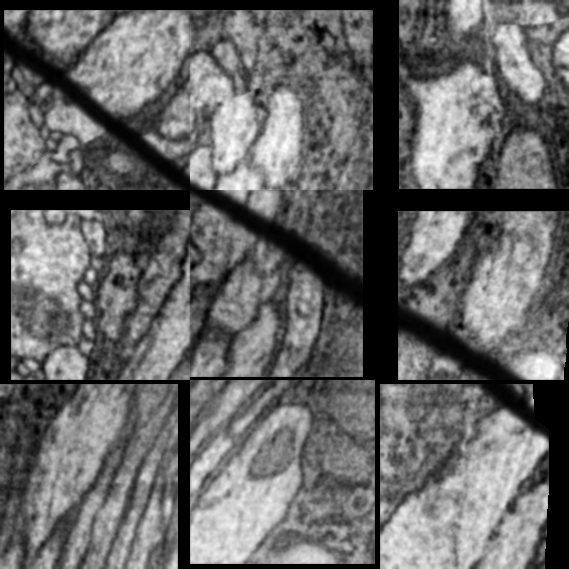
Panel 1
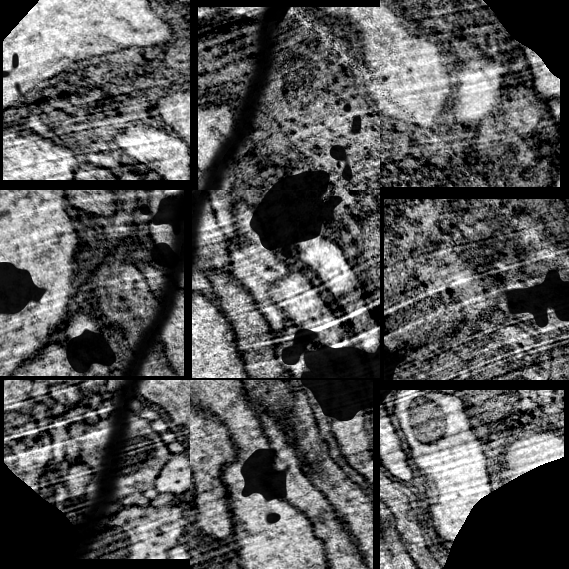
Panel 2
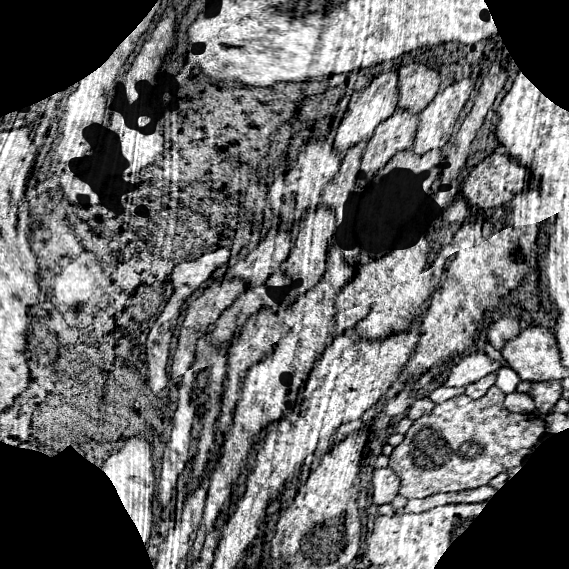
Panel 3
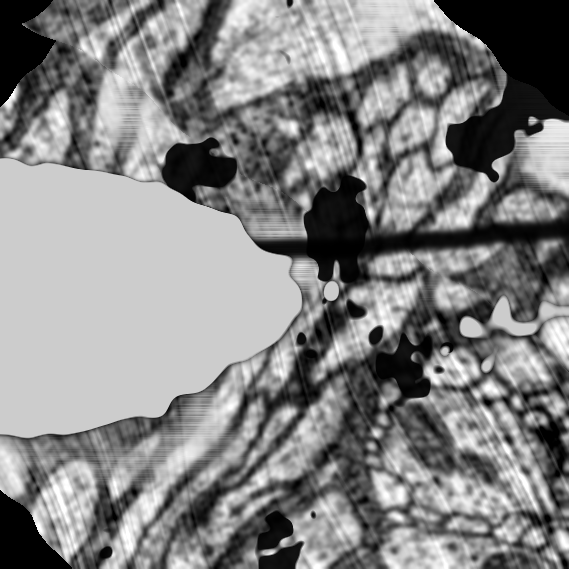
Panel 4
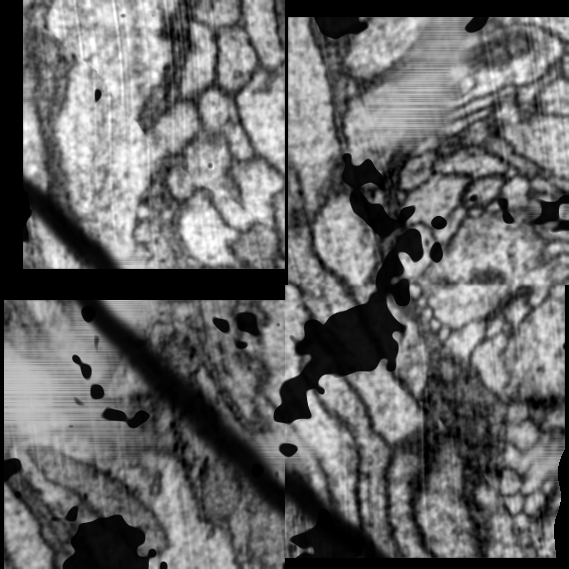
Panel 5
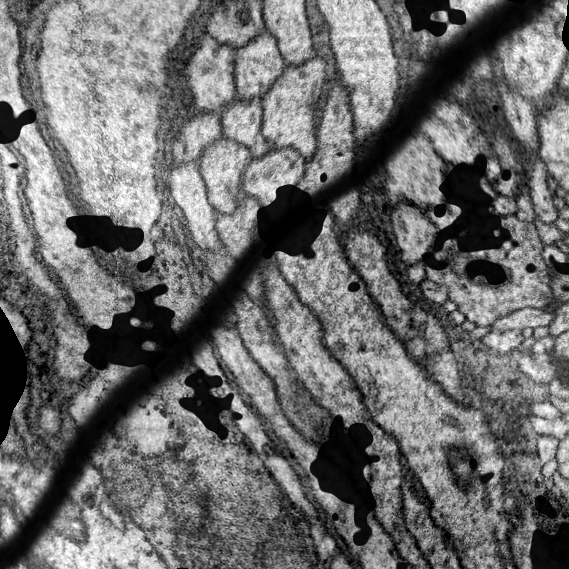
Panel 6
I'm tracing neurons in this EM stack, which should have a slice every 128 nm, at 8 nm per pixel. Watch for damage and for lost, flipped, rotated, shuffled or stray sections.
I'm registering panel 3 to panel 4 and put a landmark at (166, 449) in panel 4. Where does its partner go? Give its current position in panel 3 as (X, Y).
(193, 443)

